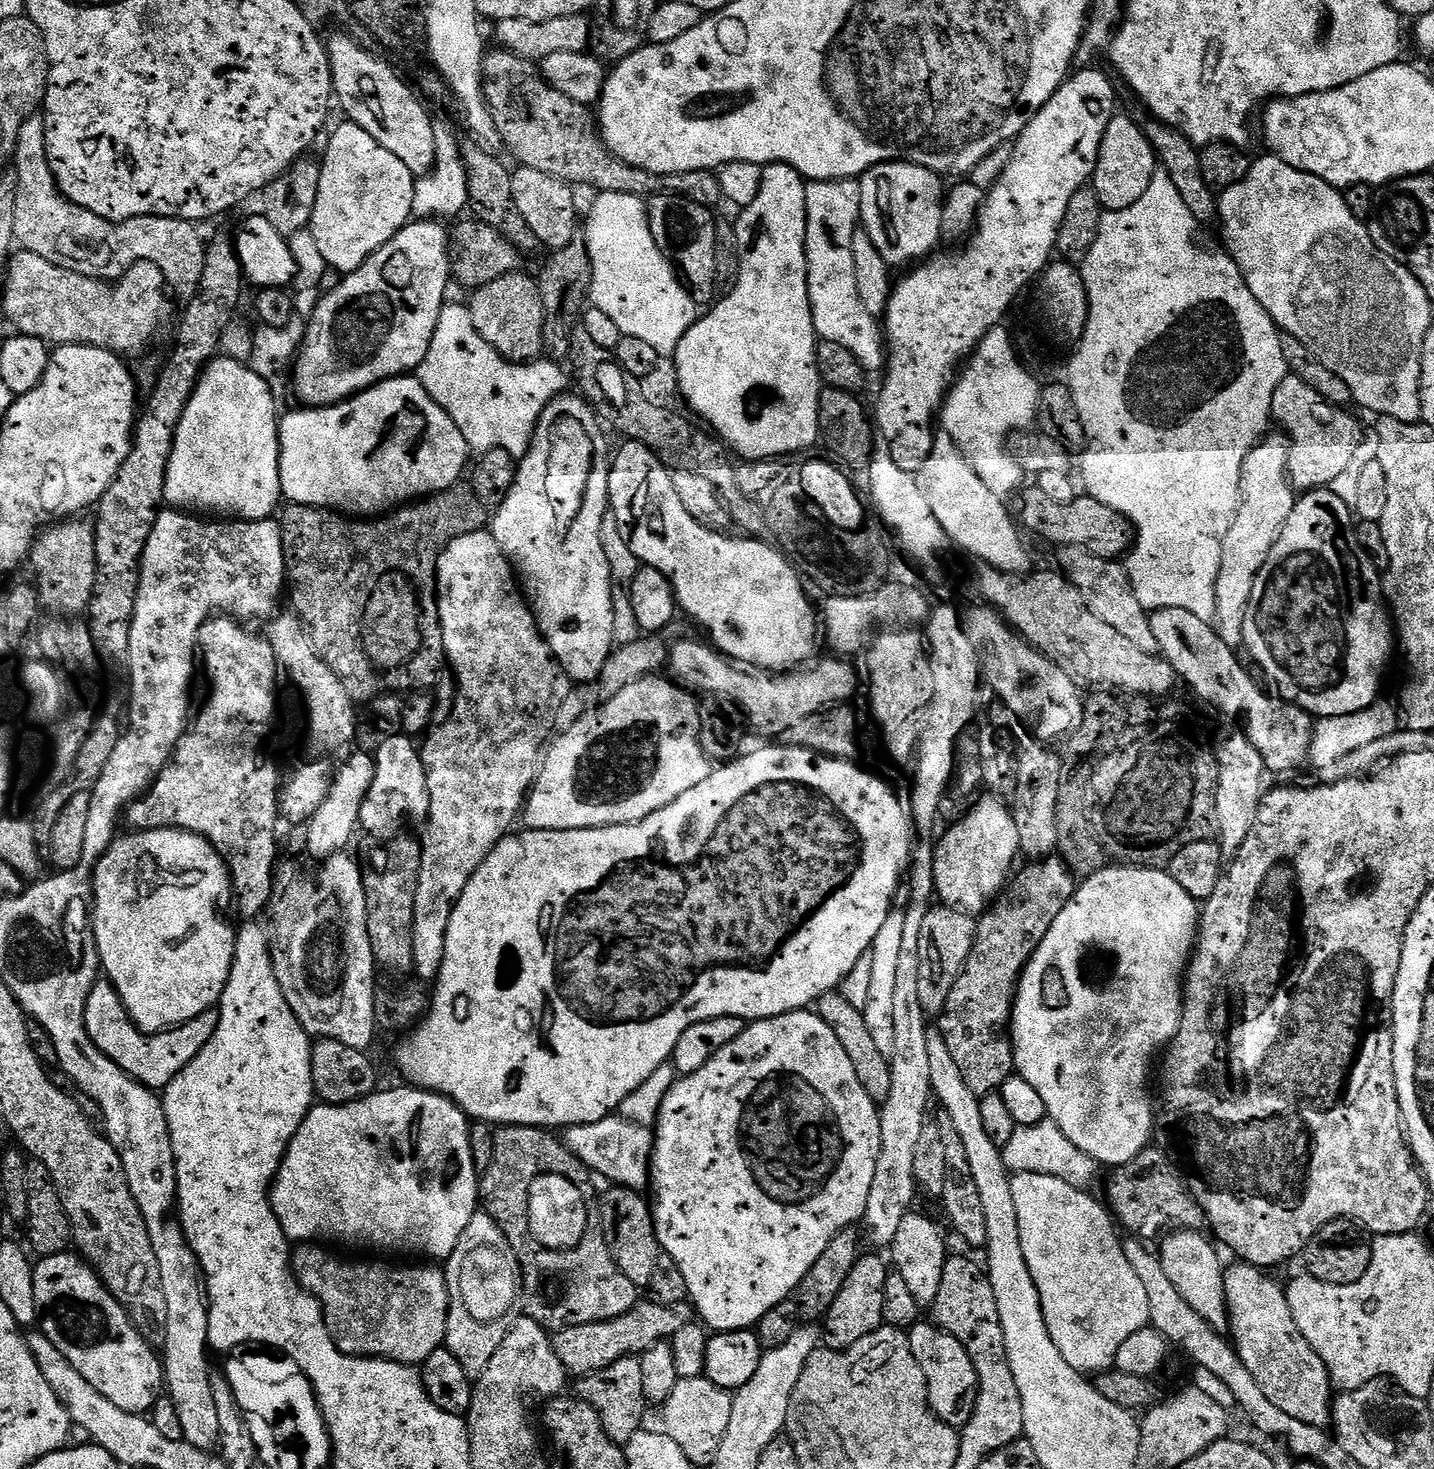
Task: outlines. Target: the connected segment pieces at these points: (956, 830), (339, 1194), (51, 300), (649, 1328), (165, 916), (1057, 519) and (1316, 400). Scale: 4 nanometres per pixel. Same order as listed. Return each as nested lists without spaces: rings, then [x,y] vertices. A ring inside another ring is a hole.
[[[980,798],[948,830],[940,845],[935,845],[932,857],[936,896],[944,899],[941,901],[947,907],[969,914],[983,913],[1001,895],[1013,871],[1012,863],[1021,855],[1018,826],[1014,826],[1007,803]]]
[[[403,1086],[404,1088],[392,1088],[389,1092],[377,1090],[370,1096],[364,1096],[360,1100],[355,1100],[349,1104],[326,1104],[317,1103],[306,1114],[306,1118],[302,1122],[302,1126],[298,1126],[298,1134],[294,1134],[294,1138],[290,1142],[290,1146],[286,1150],[286,1154],[280,1163],[280,1169],[276,1171],[276,1179],[272,1181],[272,1209],[278,1218],[278,1222],[282,1226],[282,1230],[288,1235],[289,1241],[292,1242],[328,1242],[324,1240],[337,1240],[340,1244],[357,1244],[360,1248],[385,1248],[388,1252],[409,1252],[412,1258],[427,1258],[432,1262],[447,1261],[448,1255],[454,1250],[454,1246],[458,1246],[458,1238],[462,1238],[462,1230],[466,1230],[466,1226],[470,1226],[470,1218],[474,1218],[474,1214],[478,1210],[478,1173],[474,1166],[474,1158],[470,1154],[470,1127],[469,1117],[464,1115],[464,1111],[449,1100],[447,1096],[440,1096],[437,1092],[425,1092],[423,1088],[414,1088],[411,1086]]]
[[[17,251],[6,265],[8,281],[4,284],[4,316],[22,336],[38,338],[49,346],[62,344],[85,344],[106,348],[121,358],[140,356],[152,344],[164,315],[168,312],[169,289],[164,283],[162,270],[154,266],[152,259],[143,260],[124,271],[119,280],[109,283],[95,280],[64,268],[52,260],[33,252]]]
[[[639,1302],[621,1317],[587,1323],[586,1326],[572,1326],[557,1332],[553,1335],[552,1345],[565,1371],[579,1378],[598,1370],[606,1370],[606,1366],[614,1366],[614,1362],[627,1356],[643,1356],[646,1350],[650,1350],[650,1346],[671,1341],[672,1336],[682,1330],[682,1326],[693,1323],[693,1320],[694,1309],[691,1303],[658,1306],[651,1302]]]
[[[153,828],[151,830],[136,830],[133,836],[121,835],[113,840],[106,854],[95,861],[96,880],[91,881],[92,897],[90,900],[90,915],[92,917],[92,933],[96,939],[96,949],[100,955],[100,967],[103,975],[122,998],[128,1016],[141,1032],[162,1032],[174,1028],[178,1024],[185,1024],[202,1013],[215,1009],[220,1002],[220,995],[228,981],[228,972],[232,969],[232,959],[236,949],[237,929],[231,928],[220,917],[220,903],[229,899],[232,892],[232,878],[224,859],[216,853],[216,849],[202,836],[195,836],[192,832],[181,832],[178,828]]]
[[[1025,487],[1018,496],[1018,501],[1020,500],[1018,520],[1034,535],[1049,540],[1050,543],[1056,544],[1055,546],[1084,548],[1090,554],[1107,560],[1123,557],[1131,549],[1136,539],[1136,530],[1125,516],[1118,514],[1118,510],[1110,510],[1110,506],[1102,506],[1102,502],[1087,494],[1077,495],[1074,502],[1056,504],[1054,498],[1042,494],[1040,487],[1027,488]]]
[[[1291,374],[1284,376],[1282,378],[1282,382],[1278,382],[1278,386],[1274,390],[1274,396],[1272,398],[1272,408],[1270,411],[1270,416],[1273,421],[1276,420],[1281,424],[1282,427],[1285,428],[1283,431],[1286,433],[1287,439],[1290,441],[1288,445],[1288,479],[1293,487],[1296,490],[1311,490],[1314,488],[1322,488],[1325,486],[1331,486],[1334,482],[1334,478],[1338,478],[1338,474],[1342,474],[1342,470],[1346,470],[1347,468],[1353,467],[1357,463],[1356,460],[1356,451],[1360,448],[1360,424],[1355,420],[1354,417],[1348,413],[1348,410],[1345,410],[1343,407],[1331,404],[1330,402],[1326,402],[1326,398],[1322,398],[1322,394],[1318,394],[1318,390],[1314,390],[1310,386],[1306,384],[1306,382],[1302,382],[1302,378],[1298,378],[1297,376],[1293,376]]]

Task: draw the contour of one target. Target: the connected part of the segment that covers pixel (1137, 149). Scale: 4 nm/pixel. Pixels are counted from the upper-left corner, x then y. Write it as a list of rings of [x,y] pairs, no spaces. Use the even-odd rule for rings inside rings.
[[[1113,115],[1110,126],[1106,126],[1106,134],[1102,138],[1100,153],[1096,159],[1096,170],[1092,173],[1090,186],[1096,191],[1101,209],[1109,212],[1126,210],[1126,206],[1134,206],[1142,194],[1146,194],[1146,186],[1158,171],[1156,151],[1148,140],[1147,131],[1139,128],[1128,116]]]

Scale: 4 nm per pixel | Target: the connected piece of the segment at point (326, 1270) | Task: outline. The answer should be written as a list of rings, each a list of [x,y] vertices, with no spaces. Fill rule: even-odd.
[[[300,1246],[292,1252],[292,1273],[296,1275],[296,1282],[301,1288],[306,1289],[324,1311],[324,1321],[332,1335],[332,1341],[342,1350],[342,1354],[347,1356],[369,1356],[375,1360],[393,1360],[399,1364],[410,1364],[413,1366],[423,1365],[434,1350],[445,1347],[446,1338],[446,1318],[448,1317],[448,1307],[450,1306],[450,1294],[448,1293],[448,1283],[443,1271],[439,1267],[428,1262],[412,1262],[409,1268],[403,1268],[400,1264],[383,1264],[380,1260],[343,1260],[340,1256],[335,1256],[332,1252],[327,1252],[324,1246]]]

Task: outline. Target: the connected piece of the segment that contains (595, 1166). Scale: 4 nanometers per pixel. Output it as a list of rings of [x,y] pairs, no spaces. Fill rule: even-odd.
[[[613,1114],[607,1116],[605,1120],[590,1122],[589,1124],[579,1124],[578,1126],[567,1129],[563,1133],[562,1139],[564,1145],[584,1163],[584,1167],[589,1173],[597,1172],[598,1175],[612,1180],[608,1182],[622,1188],[644,1190],[649,1187],[650,1173],[652,1171],[652,1146],[654,1143],[654,1132],[652,1128],[643,1128],[634,1122],[625,1120],[619,1114]]]

